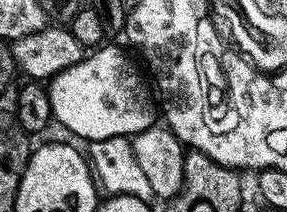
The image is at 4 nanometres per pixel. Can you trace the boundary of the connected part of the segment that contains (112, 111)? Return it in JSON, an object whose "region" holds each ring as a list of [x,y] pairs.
{"region":[[[104,45],[92,50],[80,63],[57,73],[46,84],[52,120],[86,141],[137,136],[157,123],[157,99],[144,79],[137,68],[127,68],[121,48]]]}

